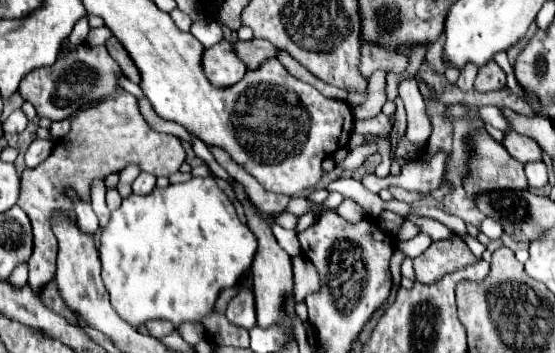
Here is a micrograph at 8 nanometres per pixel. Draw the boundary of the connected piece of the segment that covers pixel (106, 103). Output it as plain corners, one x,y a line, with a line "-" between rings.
124,91
76,113
70,121
72,125
68,135
56,141
50,157
44,159
38,167
24,169
22,173
22,193
18,205
28,213
32,221
34,253
28,261
28,285
32,285
32,291
36,291
36,295
40,295
42,287
50,283
56,273
58,239
52,231
52,215
64,213
68,219
76,219
76,211
72,207
74,201
66,193
68,189
74,189
78,199
90,201
92,183
96,179
106,179
112,173
120,173
128,163
136,163
142,167
142,171
156,177
168,177
170,173
176,173
186,159
182,141
176,135
154,131
142,117
138,99

